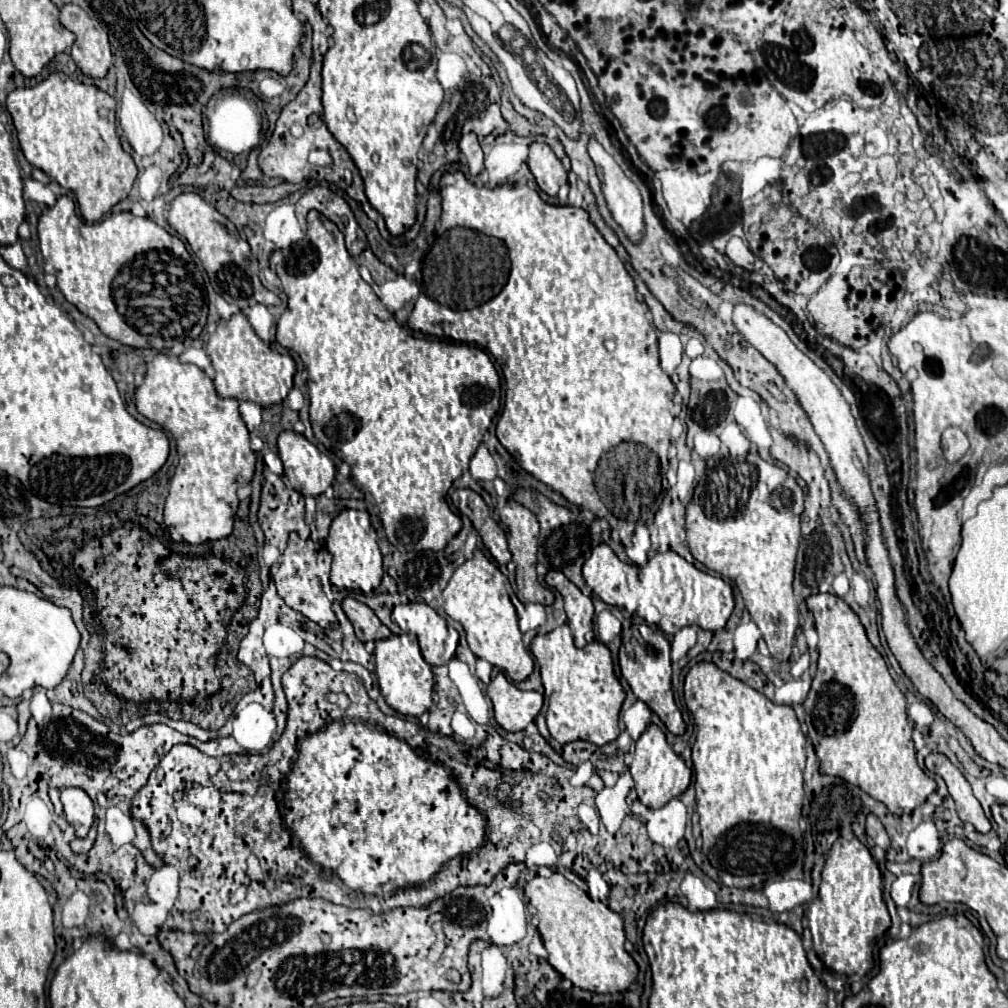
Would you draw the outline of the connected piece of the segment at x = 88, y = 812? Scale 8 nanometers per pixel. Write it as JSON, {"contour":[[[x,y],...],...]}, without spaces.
{"contour":[[[65,787],[61,791],[61,803],[65,807],[65,819],[75,829],[77,837],[85,837],[95,821],[93,801],[79,787]]]}

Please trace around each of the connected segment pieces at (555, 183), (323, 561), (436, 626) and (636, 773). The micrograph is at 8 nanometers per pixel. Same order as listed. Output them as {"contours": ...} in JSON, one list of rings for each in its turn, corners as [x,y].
{"contours":[[[[531,143],[527,165],[537,179],[537,185],[547,195],[557,195],[559,187],[567,181],[563,163],[555,157],[553,149],[545,143]]],[[[291,533],[287,549],[283,551],[281,565],[279,565],[277,573],[273,575],[273,581],[277,585],[277,593],[285,599],[285,603],[289,607],[293,607],[295,611],[303,613],[307,619],[321,625],[323,629],[337,627],[337,617],[331,609],[331,601],[327,599],[327,596],[333,593],[330,570],[331,553],[325,547],[313,543],[311,539],[301,539],[297,533]]],[[[405,603],[393,609],[393,621],[407,633],[415,633],[429,665],[445,665],[455,655],[459,634],[427,603]]],[[[649,725],[649,729],[639,737],[629,771],[633,775],[639,801],[643,805],[647,805],[649,809],[663,807],[671,799],[679,797],[691,783],[691,769],[683,763],[683,759],[679,755],[675,755],[675,751],[671,749],[671,745],[665,739],[665,733],[657,725]]]]}

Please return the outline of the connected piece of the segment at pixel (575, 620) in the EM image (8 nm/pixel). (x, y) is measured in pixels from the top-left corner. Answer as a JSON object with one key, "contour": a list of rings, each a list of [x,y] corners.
{"contour":[[[549,571],[545,575],[545,583],[555,587],[565,601],[565,613],[569,619],[569,627],[575,637],[575,647],[583,649],[587,645],[585,633],[593,629],[593,602],[585,597],[561,571]]]}

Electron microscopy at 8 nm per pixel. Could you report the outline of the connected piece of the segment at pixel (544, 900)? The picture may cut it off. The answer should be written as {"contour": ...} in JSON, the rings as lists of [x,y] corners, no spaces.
{"contour":[[[561,873],[533,877],[525,885],[525,897],[537,909],[537,929],[549,953],[547,961],[575,987],[593,993],[626,991],[637,977],[637,963],[625,951],[623,917],[603,903],[595,903]]]}

